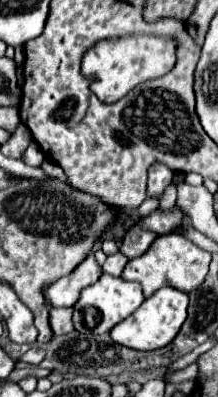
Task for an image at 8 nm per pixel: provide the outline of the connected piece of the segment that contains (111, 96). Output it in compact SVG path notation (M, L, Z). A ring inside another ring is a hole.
M133 35L133 37L115 37L111 41L99 41L83 55L81 73L89 77L91 81L89 89L103 103L115 103L139 83L169 73L177 61L175 49L177 41L173 37L155 37L155 35Z

